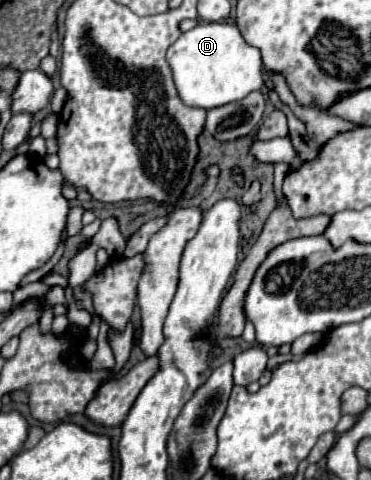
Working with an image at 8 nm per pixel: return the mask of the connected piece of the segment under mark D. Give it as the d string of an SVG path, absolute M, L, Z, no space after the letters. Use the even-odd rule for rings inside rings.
M200 22L168 48L166 60L180 100L192 108L212 110L216 106L238 102L254 90L266 88L260 50L242 38L236 24Z

